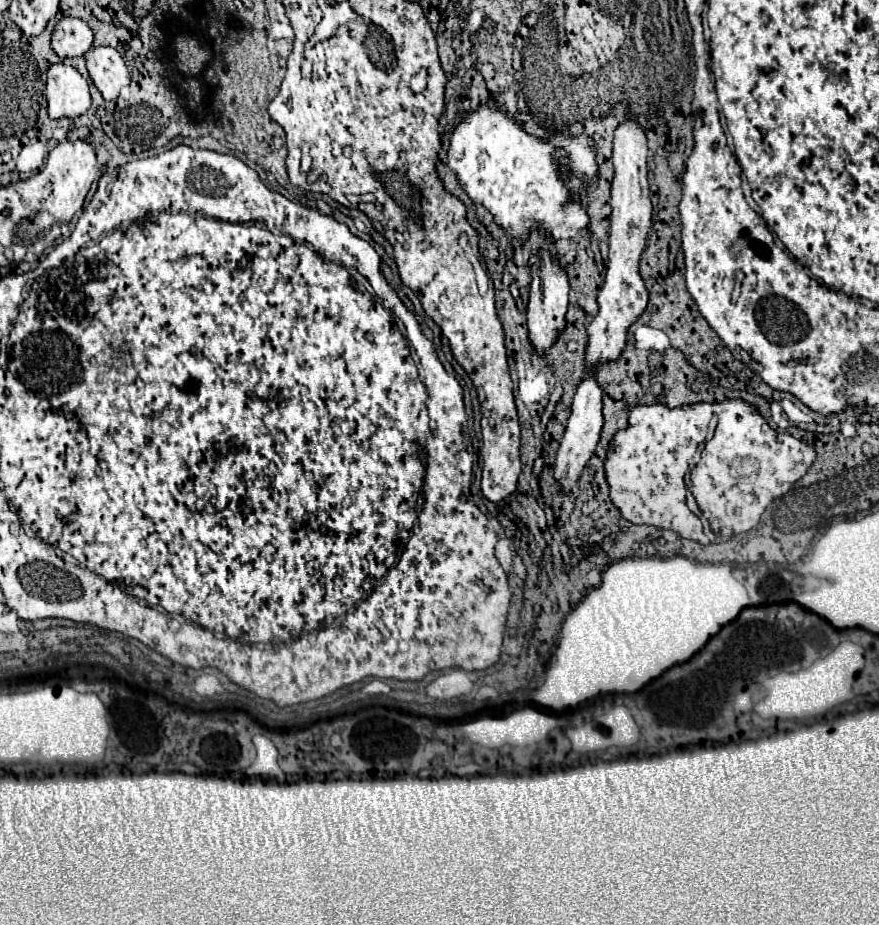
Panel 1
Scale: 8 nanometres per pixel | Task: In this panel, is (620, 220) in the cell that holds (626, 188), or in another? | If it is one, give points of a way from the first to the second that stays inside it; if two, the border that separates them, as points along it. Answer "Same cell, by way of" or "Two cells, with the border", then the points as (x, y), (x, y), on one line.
Same cell, by way of (624, 204)

